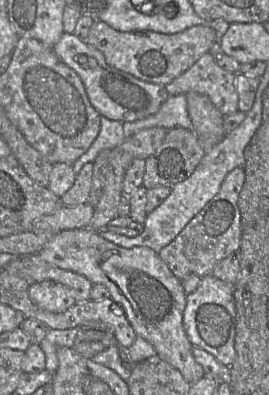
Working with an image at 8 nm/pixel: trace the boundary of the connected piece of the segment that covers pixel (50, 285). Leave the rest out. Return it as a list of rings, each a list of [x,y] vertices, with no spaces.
[[[54,281],[32,283],[29,285],[28,294],[31,301],[40,308],[55,313],[63,312],[76,304],[71,291]]]

